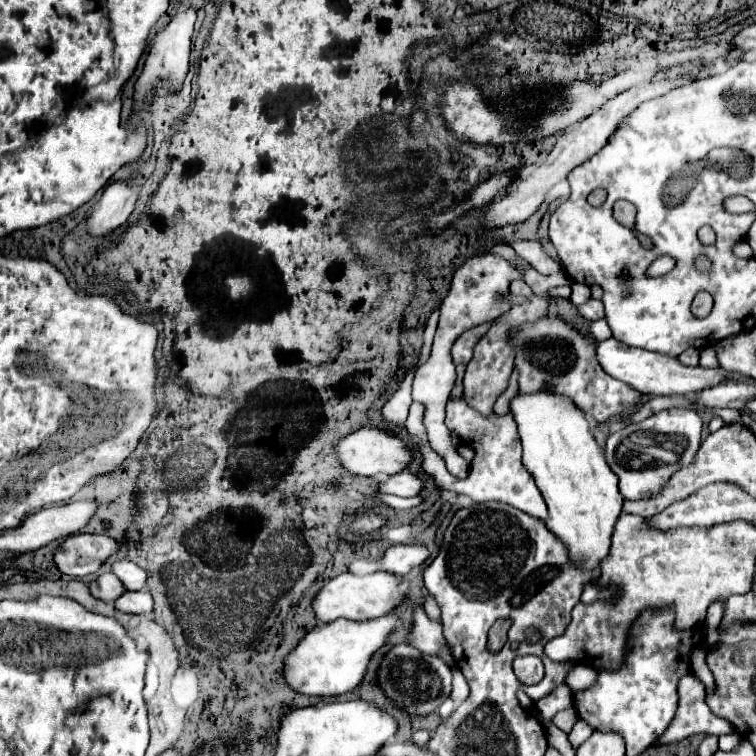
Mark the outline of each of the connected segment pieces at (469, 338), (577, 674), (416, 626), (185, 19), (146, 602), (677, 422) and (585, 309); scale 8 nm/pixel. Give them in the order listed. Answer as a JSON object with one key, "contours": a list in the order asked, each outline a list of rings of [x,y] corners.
{"contours":[[[[489,323],[477,325],[477,327],[465,331],[465,333],[453,343],[453,347],[451,347],[451,355],[453,355],[455,365],[459,365],[459,363],[469,363],[469,359],[471,359],[471,355],[473,355],[473,347],[475,347],[475,343],[481,339],[481,335],[487,333],[487,329],[489,329]]],[[[575,665],[575,667],[569,671],[569,675],[565,677],[565,683],[569,685],[569,689],[571,689],[573,693],[585,691],[585,689],[593,687],[595,681],[597,681],[597,671],[591,669],[591,667],[587,667],[587,665]]],[[[417,605],[413,609],[413,627],[409,631],[409,643],[423,649],[427,655],[437,655],[447,649],[447,639],[443,635],[443,621],[429,619],[425,609]]],[[[181,7],[169,23],[155,35],[151,43],[151,51],[145,59],[143,73],[139,75],[135,83],[135,109],[145,101],[145,97],[151,93],[153,85],[159,79],[167,79],[167,83],[161,83],[161,87],[175,87],[179,89],[183,83],[183,77],[187,75],[187,65],[189,65],[189,45],[191,45],[191,35],[193,35],[193,23],[195,23],[195,9],[193,7]]],[[[147,589],[145,591],[125,591],[125,595],[121,595],[113,605],[121,613],[151,615],[151,611],[153,611],[153,599]]],[[[669,409],[611,433],[607,437],[605,457],[613,473],[619,477],[619,491],[623,499],[655,495],[671,473],[681,469],[681,465],[689,465],[701,443],[701,429],[703,419],[695,409]]],[[[595,299],[585,301],[585,303],[579,305],[577,309],[579,309],[581,317],[585,317],[585,319],[589,319],[589,321],[591,321],[591,319],[601,319],[601,317],[605,317],[603,303],[601,303],[601,301],[595,301]]]]}

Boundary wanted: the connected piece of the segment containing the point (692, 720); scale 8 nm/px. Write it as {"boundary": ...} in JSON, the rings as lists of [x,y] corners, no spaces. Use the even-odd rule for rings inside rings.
{"boundary":[[[681,677],[677,693],[679,693],[677,715],[673,717],[673,723],[665,729],[665,733],[653,743],[653,747],[677,743],[695,733],[725,735],[733,731],[729,721],[717,719],[709,711],[709,707],[705,705],[705,687],[697,677]]]}

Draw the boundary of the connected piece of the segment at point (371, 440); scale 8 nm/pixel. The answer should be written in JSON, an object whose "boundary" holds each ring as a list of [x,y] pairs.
{"boundary":[[[361,427],[359,431],[349,433],[347,437],[339,439],[333,445],[333,451],[345,471],[349,471],[351,475],[363,475],[375,479],[387,479],[395,473],[401,473],[411,461],[411,453],[407,451],[407,445],[401,439],[377,427]]]}

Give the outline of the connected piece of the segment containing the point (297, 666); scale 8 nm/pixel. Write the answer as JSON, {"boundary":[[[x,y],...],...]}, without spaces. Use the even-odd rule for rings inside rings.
{"boundary":[[[383,615],[369,621],[337,619],[327,625],[311,629],[293,651],[283,659],[283,681],[291,691],[301,695],[333,697],[355,689],[367,669],[369,657],[387,641],[387,635],[395,627],[395,615]]]}

